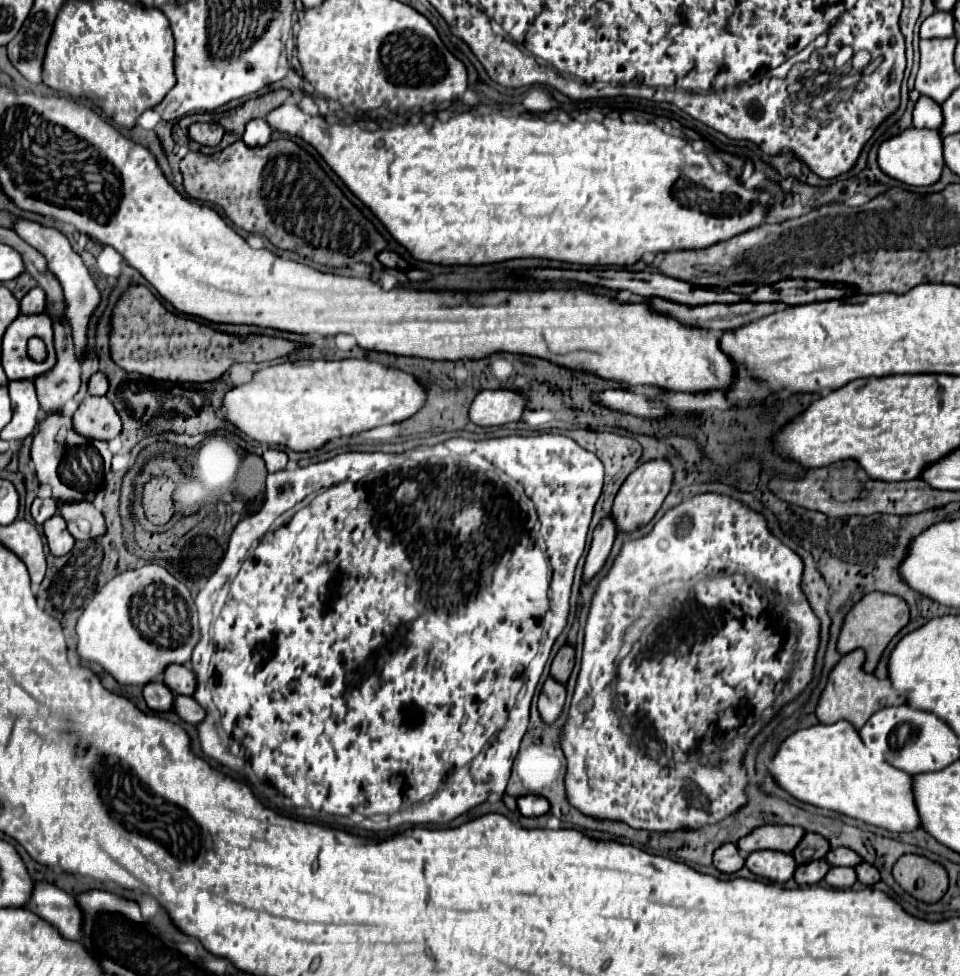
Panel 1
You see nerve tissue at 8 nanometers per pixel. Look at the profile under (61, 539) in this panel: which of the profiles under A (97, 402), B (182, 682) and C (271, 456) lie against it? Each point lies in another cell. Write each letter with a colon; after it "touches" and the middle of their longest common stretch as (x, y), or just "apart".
A: apart
B: apart
C: apart

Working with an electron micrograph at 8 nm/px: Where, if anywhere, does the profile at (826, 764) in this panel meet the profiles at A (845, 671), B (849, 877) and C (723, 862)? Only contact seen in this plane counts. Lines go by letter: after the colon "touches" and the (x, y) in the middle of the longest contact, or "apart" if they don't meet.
A: touches (839, 721)
B: apart
C: apart

